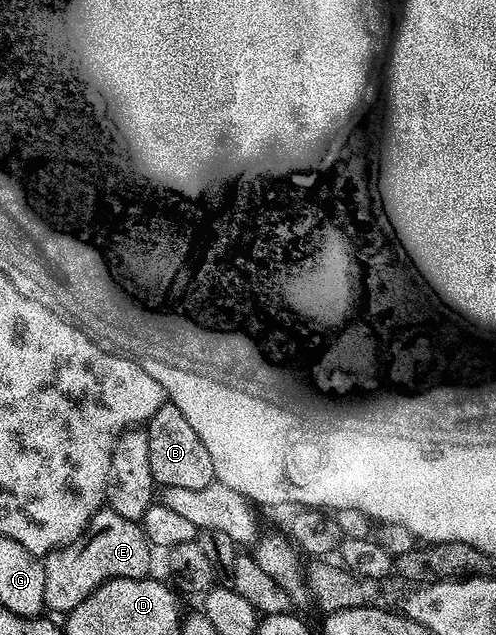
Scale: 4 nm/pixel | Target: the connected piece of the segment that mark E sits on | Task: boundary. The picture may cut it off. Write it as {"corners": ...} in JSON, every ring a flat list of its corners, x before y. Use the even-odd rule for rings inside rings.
{"corners":[[108,509,97,511,87,537,75,543,68,543,61,550,44,556,45,603,48,610,62,611,62,613,74,611,92,591,99,589,99,585,103,585,109,579,146,578,152,572,149,570,153,567,153,554,155,554,155,548,145,536,145,528,140,522,119,517,119,513]]}

